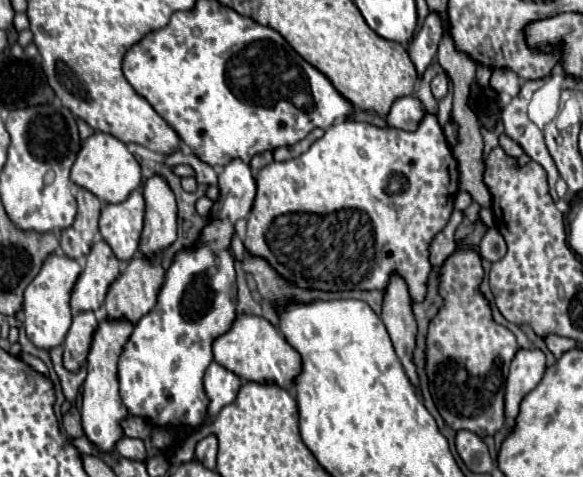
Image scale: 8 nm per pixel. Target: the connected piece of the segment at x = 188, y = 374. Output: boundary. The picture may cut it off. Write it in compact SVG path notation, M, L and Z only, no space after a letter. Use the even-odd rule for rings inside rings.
M232 160L224 166L220 178L220 198L214 206L214 220L204 228L200 246L176 254L166 282L158 294L158 302L136 326L120 356L120 394L132 416L142 416L156 426L200 426L206 420L208 398L202 378L212 358L212 340L224 334L236 318L236 272L230 254L230 238L234 220L246 218L254 196L256 180L250 164ZM204 274L212 290L210 308L200 318L190 318L182 310L182 296L194 276Z

